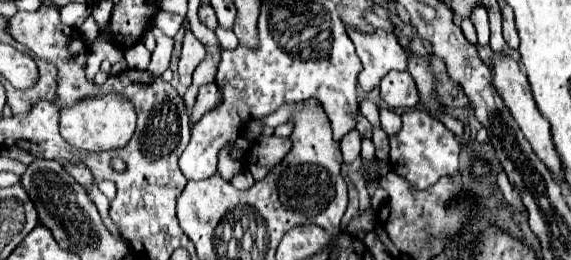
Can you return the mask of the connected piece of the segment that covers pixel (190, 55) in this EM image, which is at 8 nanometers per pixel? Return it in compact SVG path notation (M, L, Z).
M185 18L185 36L179 60L179 78L183 86L189 87L192 82L193 70L205 58L205 46L197 40L197 36L189 28L189 20Z

